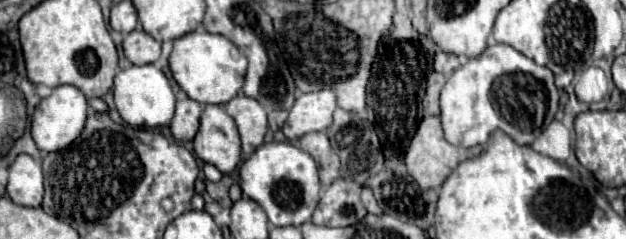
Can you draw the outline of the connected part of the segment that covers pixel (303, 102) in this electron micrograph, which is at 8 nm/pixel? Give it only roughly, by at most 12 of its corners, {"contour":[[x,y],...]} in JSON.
{"contour":[[334,90],[300,94],[284,136],[326,130],[336,110]]}

